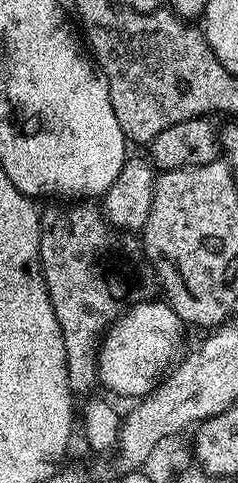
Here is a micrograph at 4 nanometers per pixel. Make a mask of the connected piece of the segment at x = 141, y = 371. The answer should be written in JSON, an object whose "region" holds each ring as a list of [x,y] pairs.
{"region":[[[139,301],[121,315],[105,333],[97,353],[97,379],[102,388],[112,393],[138,400],[151,395],[153,389],[171,366],[182,361],[186,325],[167,301]]]}

